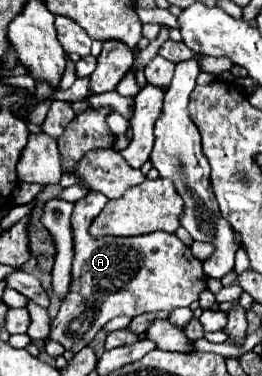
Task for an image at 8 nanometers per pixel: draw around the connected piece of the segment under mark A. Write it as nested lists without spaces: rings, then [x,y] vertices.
[[[90,190],[88,196],[74,204],[72,212],[72,290],[62,300],[58,316],[52,320],[50,340],[60,342],[66,350],[80,352],[90,340],[116,316],[138,316],[158,310],[190,306],[206,288],[202,264],[176,234],[152,232],[132,238],[92,238],[88,228],[102,212],[108,198]]]

